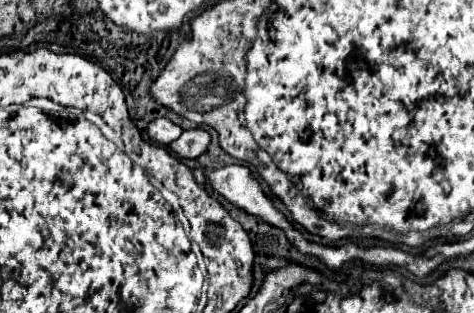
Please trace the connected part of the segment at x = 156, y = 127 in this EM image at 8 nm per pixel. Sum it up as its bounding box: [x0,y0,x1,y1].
[148,119,182,145]

